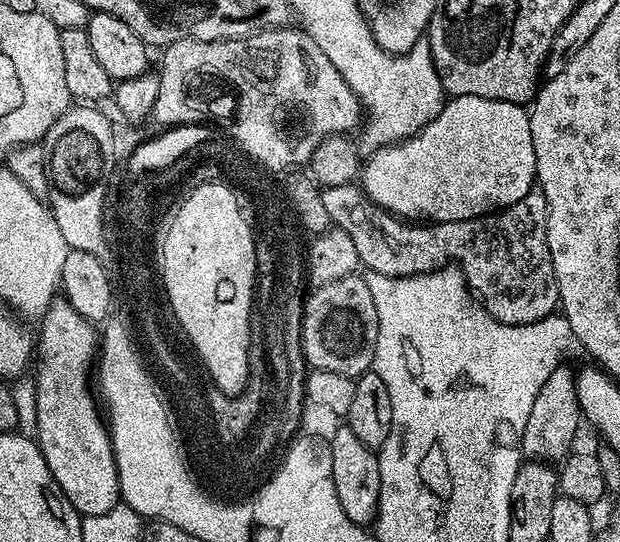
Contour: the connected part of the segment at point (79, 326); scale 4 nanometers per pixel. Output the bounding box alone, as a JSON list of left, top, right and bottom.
[35,296,121,516]

